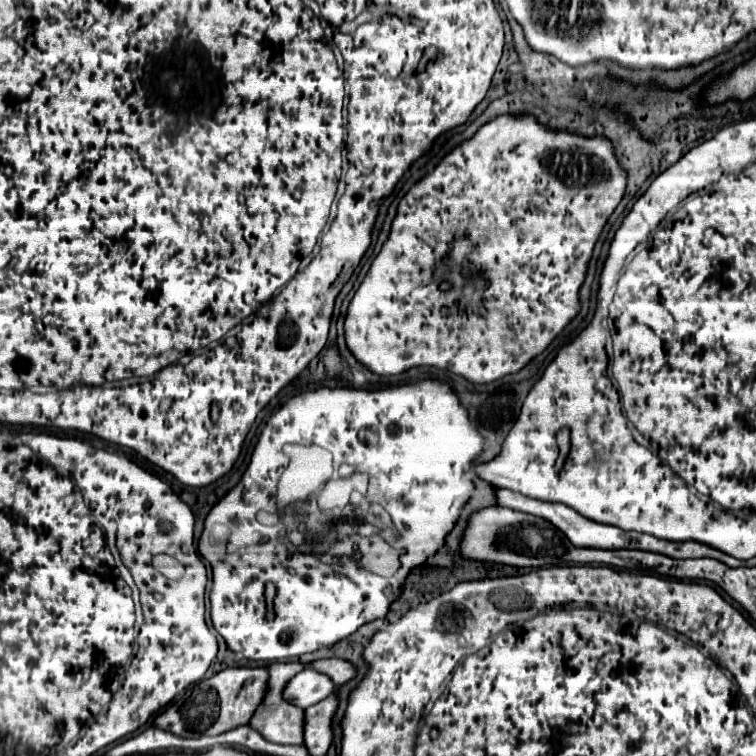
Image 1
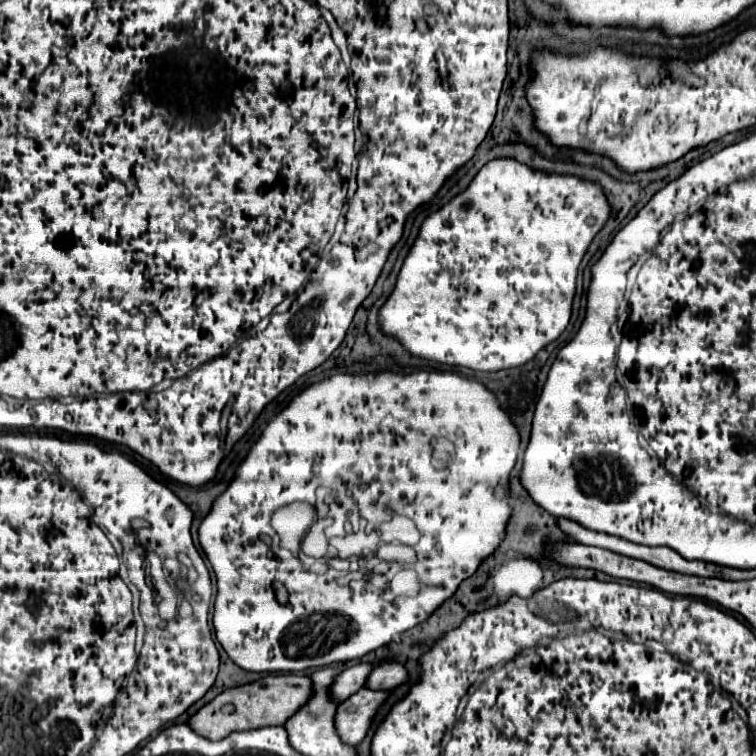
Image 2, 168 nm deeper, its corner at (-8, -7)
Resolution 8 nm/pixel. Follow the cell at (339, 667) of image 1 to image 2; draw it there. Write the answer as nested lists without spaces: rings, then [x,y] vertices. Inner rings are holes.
[[[382,663],[382,665],[376,665],[370,675],[366,677],[366,685],[368,689],[376,689],[376,691],[388,691],[388,689],[394,689],[396,685],[404,683],[408,679],[408,673],[404,671],[402,665],[398,663]]]

